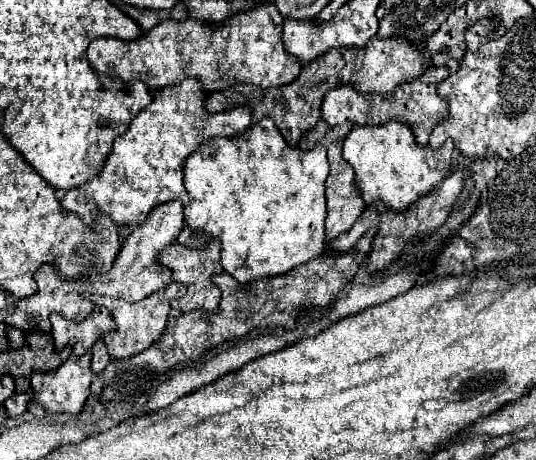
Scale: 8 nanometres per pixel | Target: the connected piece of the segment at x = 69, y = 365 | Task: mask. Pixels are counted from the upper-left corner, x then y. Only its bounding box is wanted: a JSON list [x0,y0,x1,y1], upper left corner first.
[30,350,92,414]

